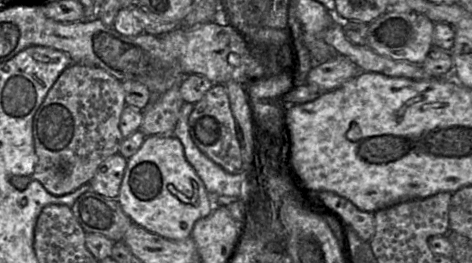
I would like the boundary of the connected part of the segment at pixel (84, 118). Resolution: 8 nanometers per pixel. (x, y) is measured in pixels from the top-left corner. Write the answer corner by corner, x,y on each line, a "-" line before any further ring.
72,63
61,73
33,119
33,140
37,156
34,177
49,193
61,196
89,183
100,164
119,152
124,139
119,129
119,122
125,106
121,81
103,69

